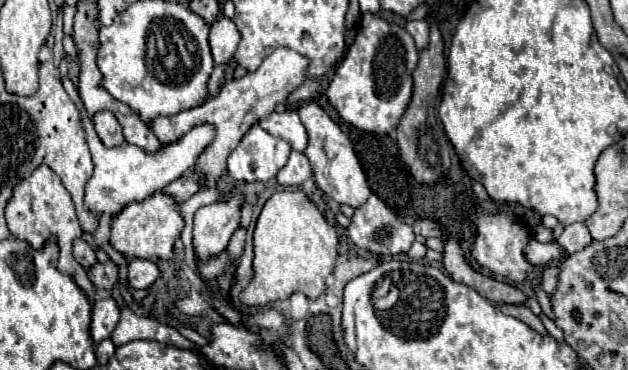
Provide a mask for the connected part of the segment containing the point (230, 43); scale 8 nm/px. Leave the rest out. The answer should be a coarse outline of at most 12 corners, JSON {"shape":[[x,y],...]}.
{"shape":[[220,16],[210,26],[214,64],[226,64],[240,42],[236,24]]}

